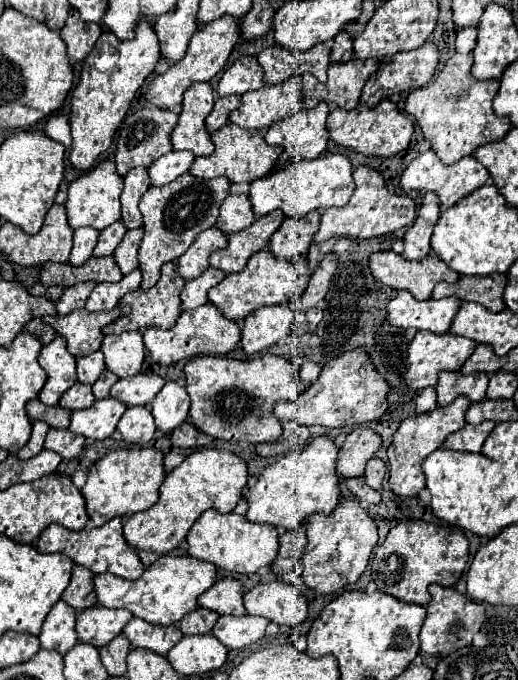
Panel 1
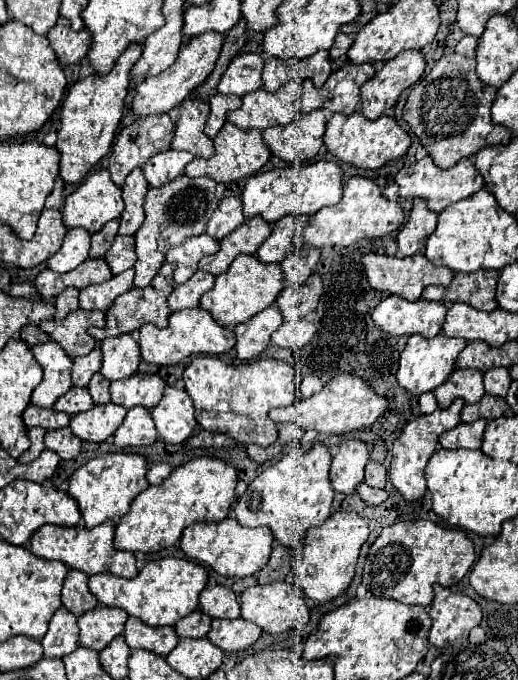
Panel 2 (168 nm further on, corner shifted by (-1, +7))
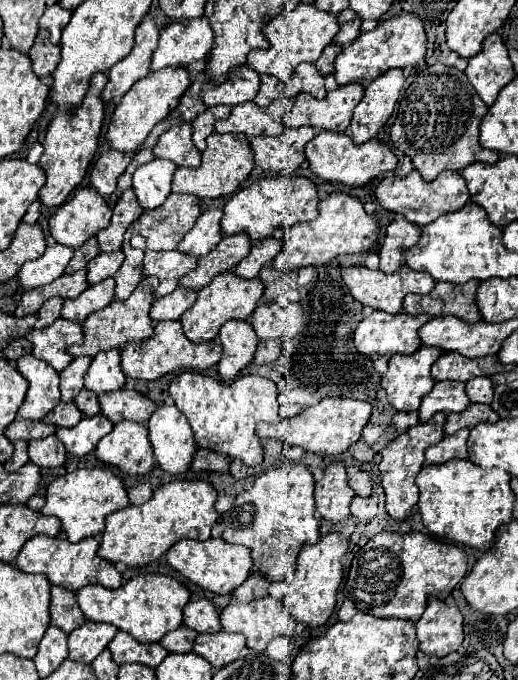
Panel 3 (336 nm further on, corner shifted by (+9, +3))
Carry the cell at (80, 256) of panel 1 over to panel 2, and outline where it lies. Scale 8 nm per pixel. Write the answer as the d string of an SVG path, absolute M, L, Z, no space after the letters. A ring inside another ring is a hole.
M69 229L57 255L47 261L47 269L55 273L67 273L81 265L89 255L89 237L91 235L85 233L85 229Z

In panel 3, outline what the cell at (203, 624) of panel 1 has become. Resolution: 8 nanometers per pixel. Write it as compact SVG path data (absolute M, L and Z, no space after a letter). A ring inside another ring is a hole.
M181 625L181 627L177 627L175 631L167 633L167 635L161 639L161 645L163 645L169 653L185 653L185 651L191 651L195 637L197 637L195 629L189 629L189 627Z

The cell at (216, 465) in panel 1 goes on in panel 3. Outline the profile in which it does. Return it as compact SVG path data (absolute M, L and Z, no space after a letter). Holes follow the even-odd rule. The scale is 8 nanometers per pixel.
M175 479L155 489L153 497L143 505L129 505L121 511L113 511L107 517L107 525L101 537L99 557L111 563L125 563L129 567L143 567L159 559L179 539L205 541L211 535L211 527L217 521L215 511L217 491L205 479Z

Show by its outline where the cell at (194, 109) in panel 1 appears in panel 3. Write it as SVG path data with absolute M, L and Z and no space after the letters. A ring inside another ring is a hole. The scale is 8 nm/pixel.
M179 123L165 131L159 139L159 143L153 149L155 157L169 159L175 165L185 167L199 167L201 165L201 153L191 141L191 123Z

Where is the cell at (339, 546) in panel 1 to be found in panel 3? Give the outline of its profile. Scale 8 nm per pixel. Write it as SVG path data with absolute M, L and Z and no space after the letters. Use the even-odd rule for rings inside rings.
M327 533L315 545L305 545L297 557L297 569L287 589L285 607L295 621L305 625L323 625L335 609L335 595L343 579L343 555L349 549L349 539L341 533Z

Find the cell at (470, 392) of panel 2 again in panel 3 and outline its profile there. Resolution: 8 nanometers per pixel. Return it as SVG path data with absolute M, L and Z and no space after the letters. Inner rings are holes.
M439 381L421 401L419 421L429 421L437 411L443 413L459 413L469 405L469 397L465 393L465 383L461 381Z

